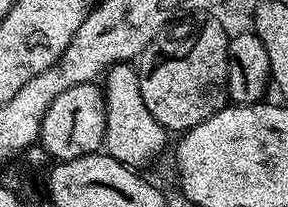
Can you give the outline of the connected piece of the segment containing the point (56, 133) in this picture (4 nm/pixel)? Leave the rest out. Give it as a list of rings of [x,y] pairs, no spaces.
[[[93,82],[75,84],[75,88],[67,88],[55,96],[55,100],[47,108],[41,121],[40,145],[44,147],[46,155],[53,160],[78,158],[88,154],[96,154],[105,144],[105,95],[100,85]]]

